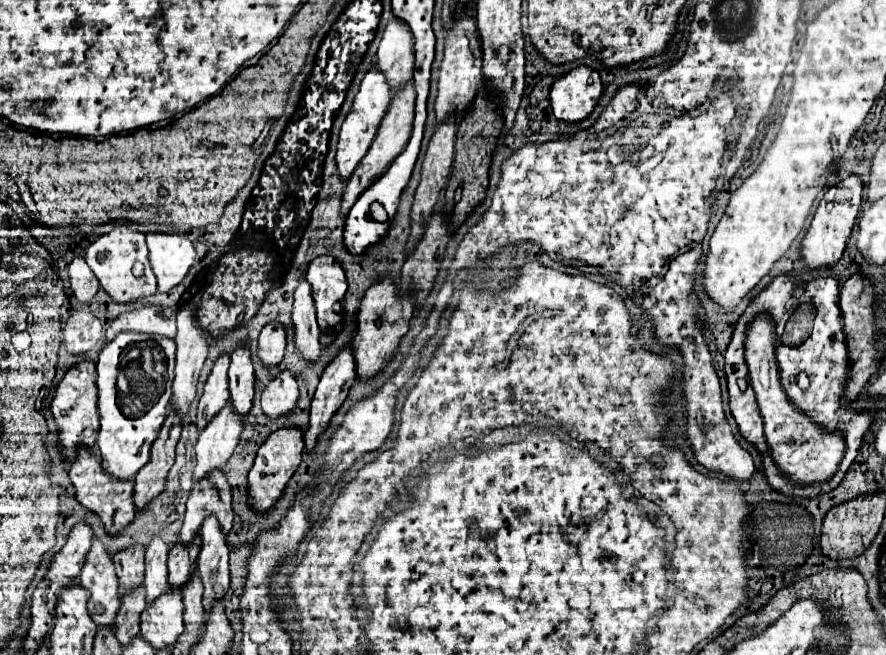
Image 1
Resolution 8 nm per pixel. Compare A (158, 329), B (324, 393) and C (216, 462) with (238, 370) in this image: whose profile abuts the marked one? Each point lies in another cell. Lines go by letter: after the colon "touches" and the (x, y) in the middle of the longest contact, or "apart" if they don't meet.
A: apart
B: apart
C: touches (235, 412)

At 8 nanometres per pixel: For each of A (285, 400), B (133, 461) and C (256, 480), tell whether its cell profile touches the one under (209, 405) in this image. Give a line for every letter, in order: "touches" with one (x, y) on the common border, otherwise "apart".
A: apart
B: apart
C: apart

